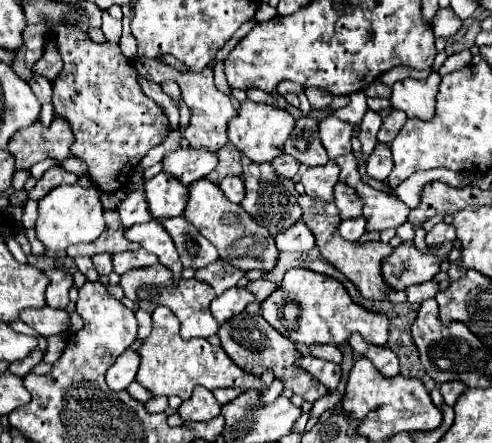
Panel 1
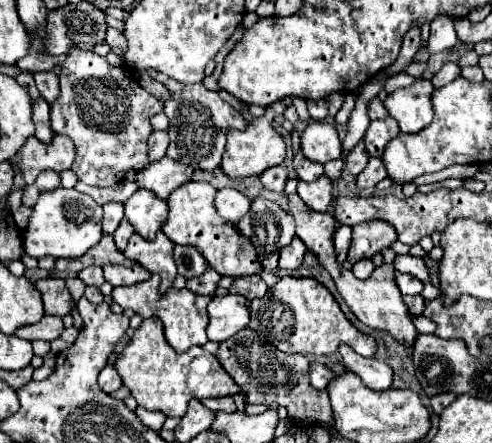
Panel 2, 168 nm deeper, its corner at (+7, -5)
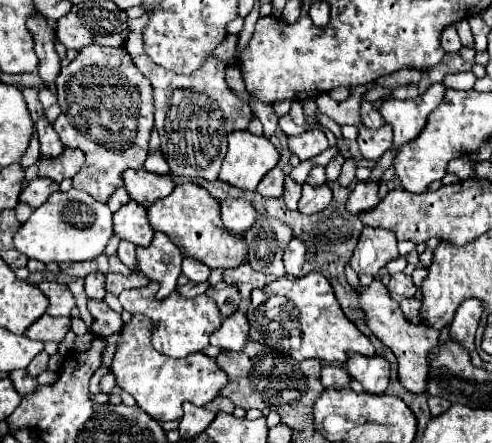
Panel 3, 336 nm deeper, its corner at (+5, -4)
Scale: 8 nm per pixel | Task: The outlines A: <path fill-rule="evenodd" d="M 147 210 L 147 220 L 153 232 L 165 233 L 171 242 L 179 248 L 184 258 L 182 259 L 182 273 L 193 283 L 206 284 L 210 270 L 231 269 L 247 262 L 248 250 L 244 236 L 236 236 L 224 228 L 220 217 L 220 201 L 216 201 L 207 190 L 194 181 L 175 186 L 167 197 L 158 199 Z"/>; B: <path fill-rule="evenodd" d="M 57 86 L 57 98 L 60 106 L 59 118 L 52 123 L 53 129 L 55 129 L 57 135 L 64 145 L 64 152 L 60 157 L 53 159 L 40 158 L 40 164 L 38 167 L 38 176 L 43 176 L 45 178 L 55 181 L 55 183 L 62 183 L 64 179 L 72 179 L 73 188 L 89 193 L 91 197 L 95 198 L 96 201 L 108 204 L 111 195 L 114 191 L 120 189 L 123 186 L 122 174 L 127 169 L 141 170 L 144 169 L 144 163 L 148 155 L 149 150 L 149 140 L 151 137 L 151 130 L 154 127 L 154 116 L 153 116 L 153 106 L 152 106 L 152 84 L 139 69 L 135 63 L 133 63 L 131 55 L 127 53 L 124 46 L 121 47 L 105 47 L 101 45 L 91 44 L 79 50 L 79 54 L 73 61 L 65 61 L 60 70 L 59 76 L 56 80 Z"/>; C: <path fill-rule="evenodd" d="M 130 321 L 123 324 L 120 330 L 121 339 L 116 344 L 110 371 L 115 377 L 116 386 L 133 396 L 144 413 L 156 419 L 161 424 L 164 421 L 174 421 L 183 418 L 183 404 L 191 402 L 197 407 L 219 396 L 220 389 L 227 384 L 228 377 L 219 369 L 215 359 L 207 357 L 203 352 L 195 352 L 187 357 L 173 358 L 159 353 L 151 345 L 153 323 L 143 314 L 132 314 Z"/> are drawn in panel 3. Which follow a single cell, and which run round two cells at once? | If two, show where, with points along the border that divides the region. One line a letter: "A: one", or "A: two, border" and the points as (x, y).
A: two, border (184, 257), (187, 256), (190, 259), (198, 260), (209, 270)
B: two, border (64, 148), (77, 148), (85, 157), (82, 167), (72, 177), (73, 179)
C: one

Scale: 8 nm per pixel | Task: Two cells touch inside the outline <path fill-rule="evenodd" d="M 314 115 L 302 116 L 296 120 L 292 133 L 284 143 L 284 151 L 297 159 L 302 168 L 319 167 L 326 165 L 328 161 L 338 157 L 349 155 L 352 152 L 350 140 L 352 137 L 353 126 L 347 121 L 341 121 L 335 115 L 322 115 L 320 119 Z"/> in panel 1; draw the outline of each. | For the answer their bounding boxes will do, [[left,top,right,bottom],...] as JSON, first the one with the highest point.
[[318,115,353,160],[284,115,328,168]]

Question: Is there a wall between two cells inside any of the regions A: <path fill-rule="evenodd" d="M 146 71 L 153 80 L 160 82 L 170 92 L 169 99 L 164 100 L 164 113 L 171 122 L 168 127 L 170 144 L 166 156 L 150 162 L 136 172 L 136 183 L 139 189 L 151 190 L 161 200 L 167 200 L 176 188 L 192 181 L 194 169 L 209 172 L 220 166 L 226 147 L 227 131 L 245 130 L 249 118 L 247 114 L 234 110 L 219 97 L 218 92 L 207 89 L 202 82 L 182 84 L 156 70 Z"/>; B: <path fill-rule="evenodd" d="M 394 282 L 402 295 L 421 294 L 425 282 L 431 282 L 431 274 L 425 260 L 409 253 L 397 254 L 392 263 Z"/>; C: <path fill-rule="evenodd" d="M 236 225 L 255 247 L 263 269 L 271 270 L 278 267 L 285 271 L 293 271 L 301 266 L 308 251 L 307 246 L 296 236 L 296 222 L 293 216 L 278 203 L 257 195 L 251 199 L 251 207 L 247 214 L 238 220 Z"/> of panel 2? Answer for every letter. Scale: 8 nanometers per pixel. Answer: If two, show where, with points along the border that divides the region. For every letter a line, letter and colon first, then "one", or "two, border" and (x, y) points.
A: two, border (166, 156), (169, 155), (193, 169)
B: two, border (394, 270), (409, 273), (423, 283)
C: two, border (295, 236), (279, 252), (278, 266)

